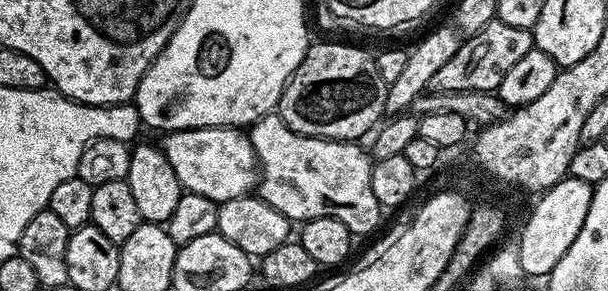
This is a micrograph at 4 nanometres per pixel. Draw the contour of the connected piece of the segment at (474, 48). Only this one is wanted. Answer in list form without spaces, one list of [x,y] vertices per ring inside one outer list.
[[[500,20],[488,22],[479,32],[468,35],[458,45],[455,56],[435,72],[429,81],[429,90],[433,92],[467,92],[468,90],[496,91],[498,84],[507,76],[508,70],[527,52],[531,52],[533,45],[532,29],[515,28],[515,24],[507,24]]]

